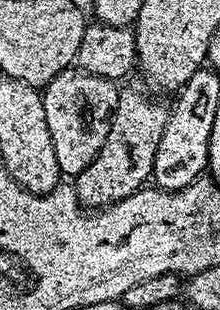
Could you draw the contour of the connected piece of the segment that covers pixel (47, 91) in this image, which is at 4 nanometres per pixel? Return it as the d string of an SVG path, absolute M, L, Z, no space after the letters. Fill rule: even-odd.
M77 67L60 71L60 75L53 77L41 90L52 148L56 150L56 163L60 163L60 171L67 178L77 177L92 159L96 159L96 155L100 155L100 147L104 147L104 139L108 139L108 127L116 111L118 90L115 82Z

